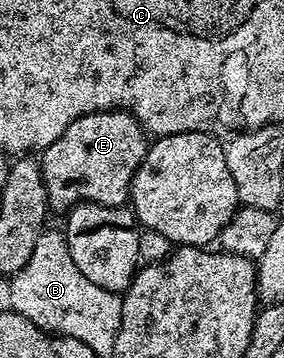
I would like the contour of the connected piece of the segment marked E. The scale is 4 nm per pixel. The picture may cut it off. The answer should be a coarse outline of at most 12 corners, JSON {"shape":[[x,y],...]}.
{"shape":[[125,110],[40,151],[48,209],[126,205],[150,145]]}

